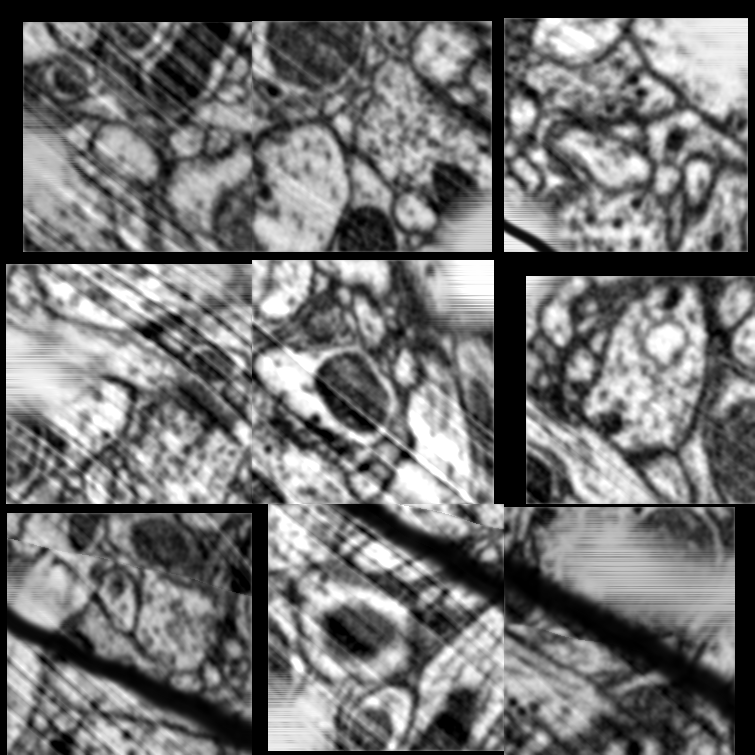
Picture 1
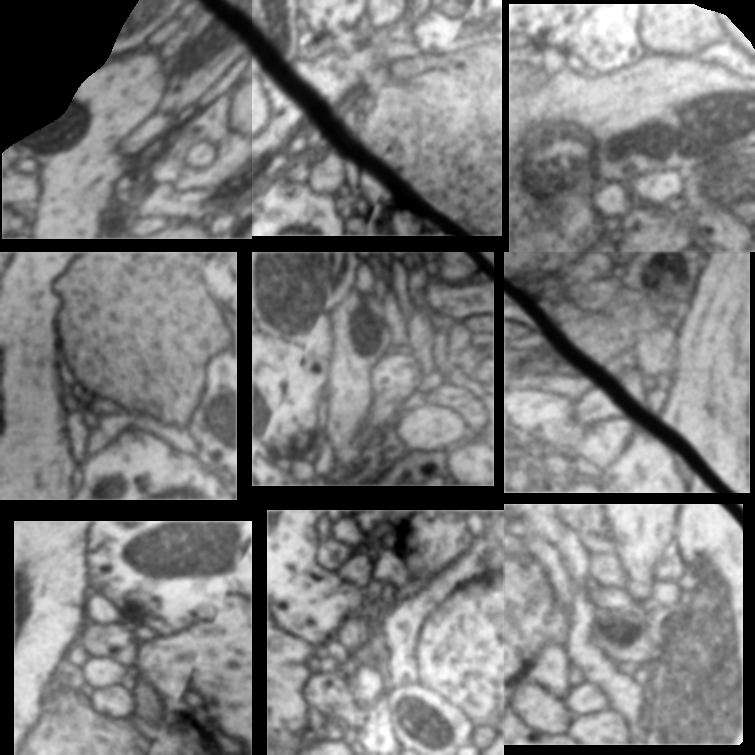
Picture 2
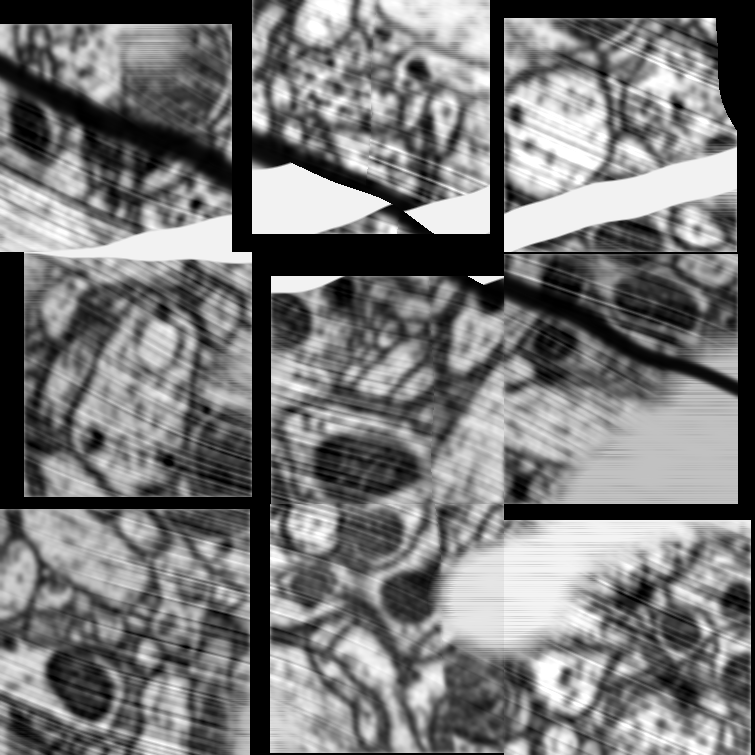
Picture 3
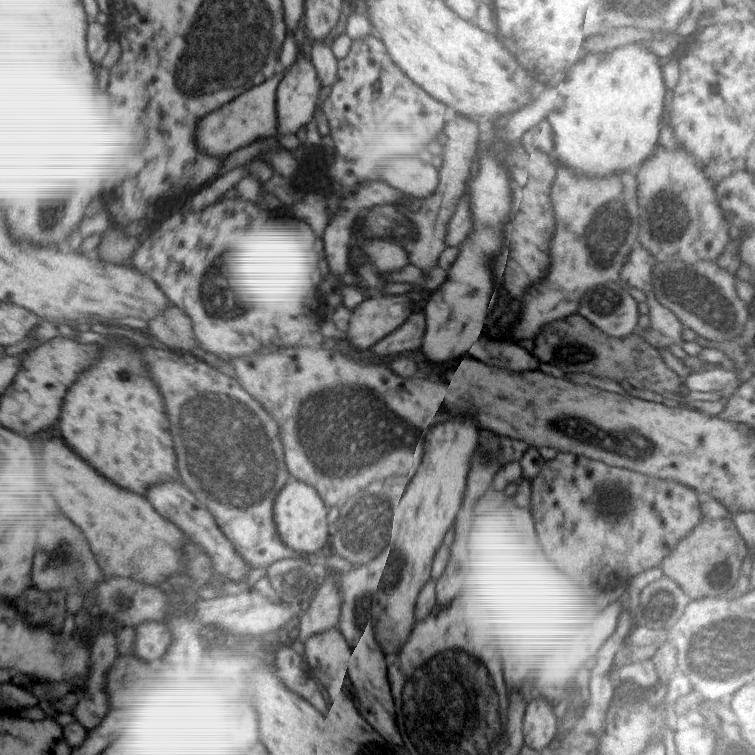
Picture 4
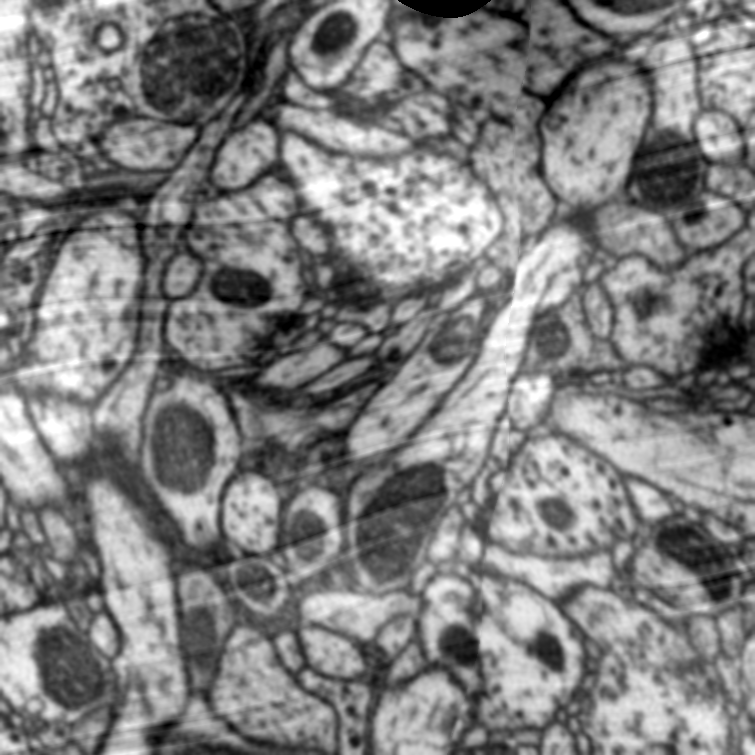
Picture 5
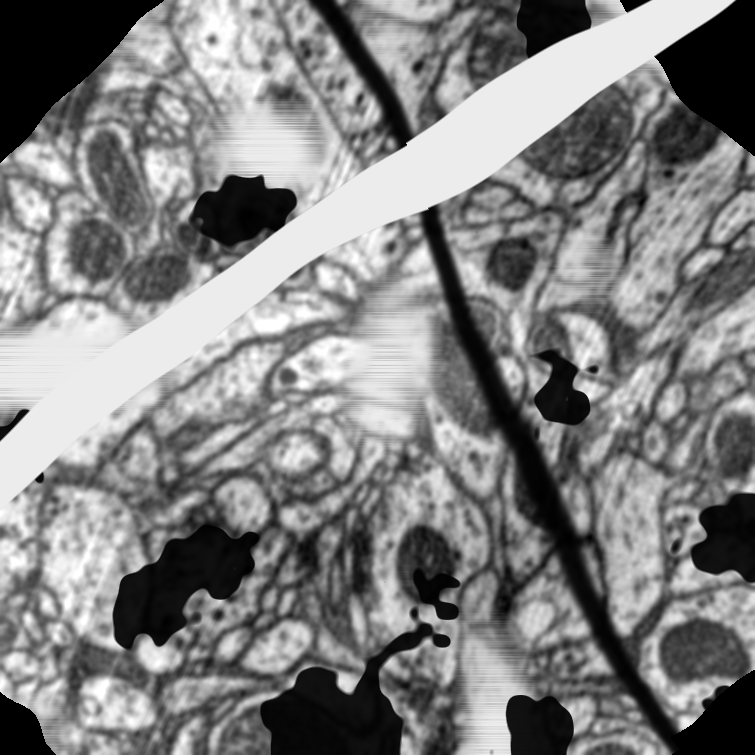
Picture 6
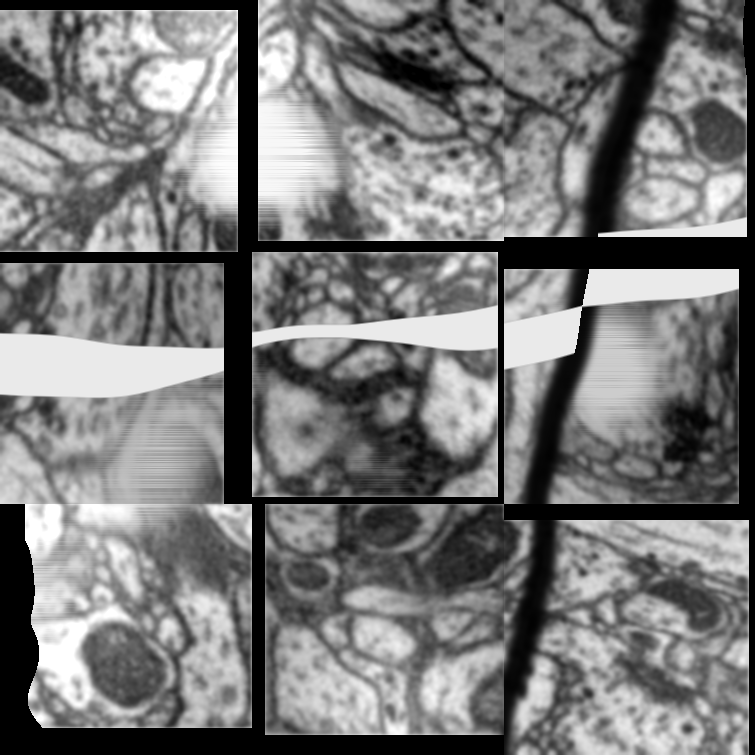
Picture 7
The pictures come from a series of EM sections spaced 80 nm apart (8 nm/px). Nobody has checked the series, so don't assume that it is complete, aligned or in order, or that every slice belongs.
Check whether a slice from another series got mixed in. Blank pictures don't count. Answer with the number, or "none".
2

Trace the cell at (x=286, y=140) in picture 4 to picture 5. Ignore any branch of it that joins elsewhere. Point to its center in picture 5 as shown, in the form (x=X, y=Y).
(x=135, y=144)

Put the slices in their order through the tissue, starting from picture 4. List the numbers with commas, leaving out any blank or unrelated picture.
4, 6, 3, 1, 7, 5

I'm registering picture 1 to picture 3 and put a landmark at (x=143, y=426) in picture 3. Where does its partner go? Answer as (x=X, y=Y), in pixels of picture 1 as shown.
(x=657, y=411)

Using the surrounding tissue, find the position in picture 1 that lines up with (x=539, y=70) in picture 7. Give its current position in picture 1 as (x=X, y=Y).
(x=740, y=94)

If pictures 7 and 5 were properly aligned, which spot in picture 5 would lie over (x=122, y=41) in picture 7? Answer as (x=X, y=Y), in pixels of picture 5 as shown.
(x=107, y=104)

